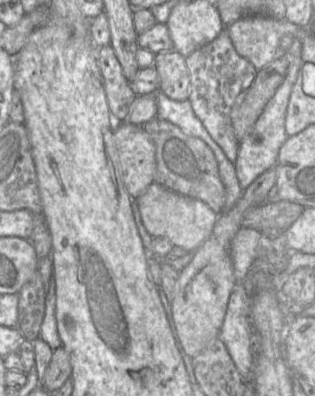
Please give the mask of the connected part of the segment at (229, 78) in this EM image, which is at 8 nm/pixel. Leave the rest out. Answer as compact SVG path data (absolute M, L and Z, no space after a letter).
M227 27L210 43L189 54L185 60L190 74L188 100L192 109L213 140L234 164L238 154L239 141L232 127L231 110L238 95L250 88L258 70L237 53Z

